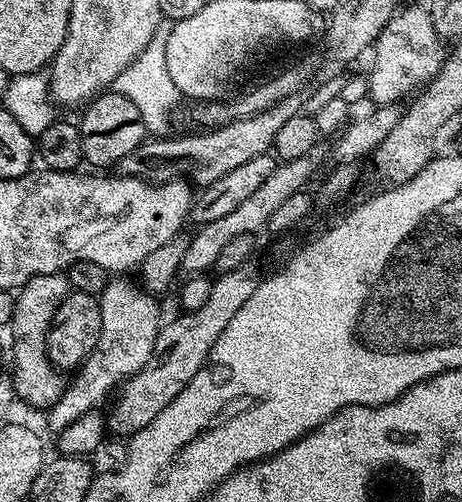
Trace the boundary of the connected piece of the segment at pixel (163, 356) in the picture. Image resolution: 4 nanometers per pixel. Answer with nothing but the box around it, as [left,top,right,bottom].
[108,264,260,436]

